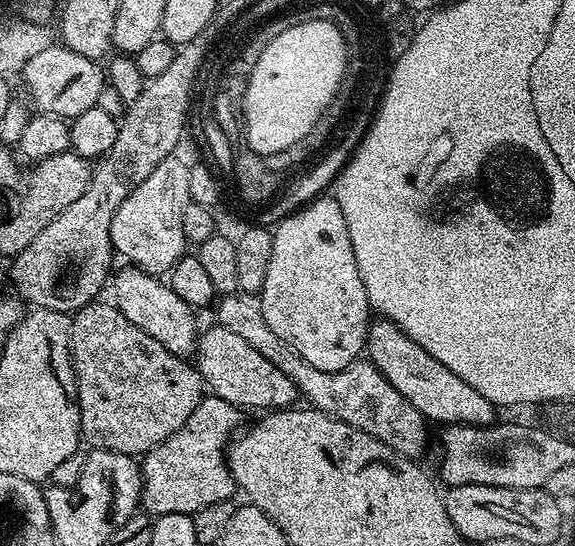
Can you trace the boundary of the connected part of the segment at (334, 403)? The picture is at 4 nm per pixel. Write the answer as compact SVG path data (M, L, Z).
M228 293L219 296L216 301L218 309L217 324L228 327L228 331L233 331L240 335L240 339L246 340L251 347L256 347L268 363L276 363L288 379L298 388L299 394L303 398L307 397L309 404L329 417L335 417L337 421L348 423L384 443L386 448L393 451L397 456L407 459L418 459L418 456L426 449L426 428L428 422L426 418L396 391L388 379L375 367L368 359L353 361L348 367L340 371L320 371L312 367L288 343L284 343L268 327L268 319L264 319L262 302L252 293Z

